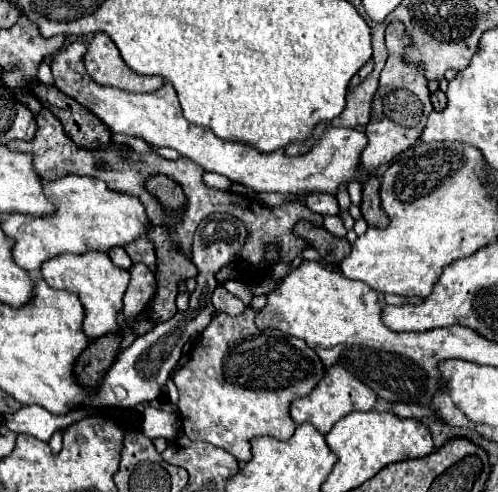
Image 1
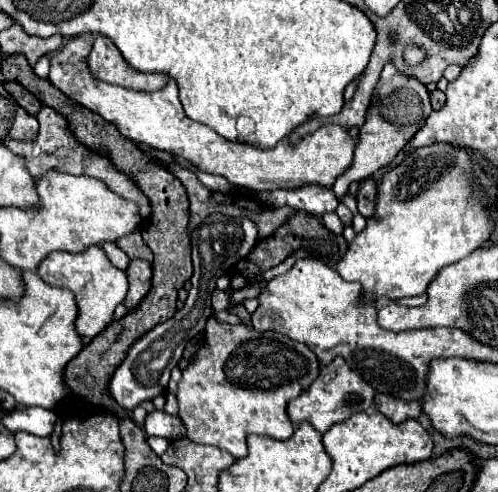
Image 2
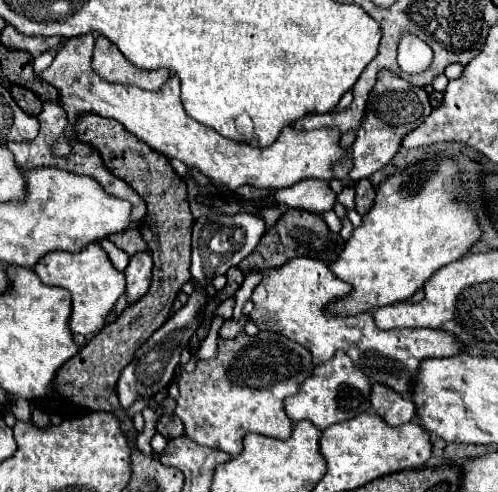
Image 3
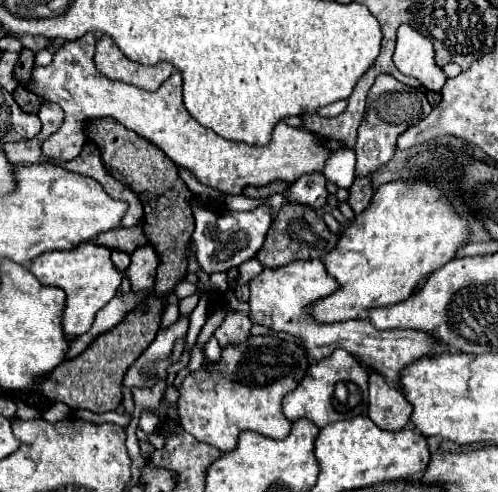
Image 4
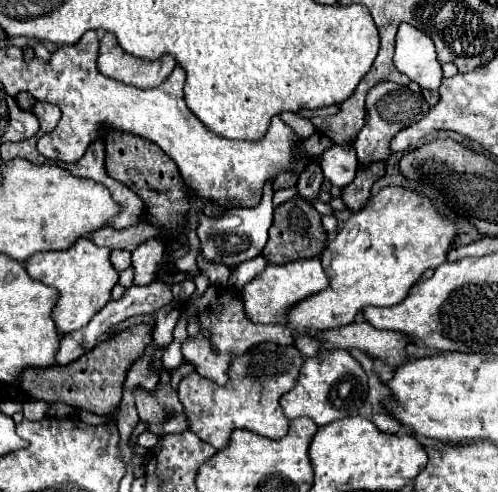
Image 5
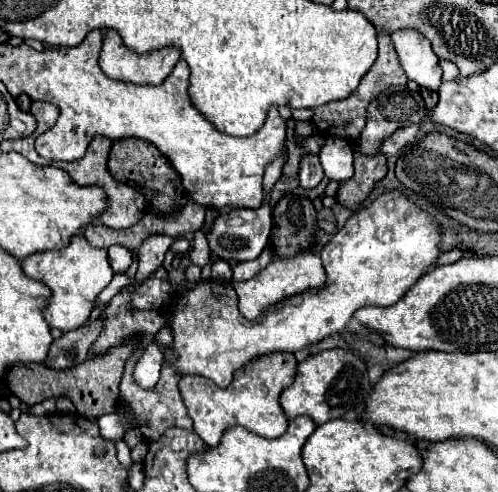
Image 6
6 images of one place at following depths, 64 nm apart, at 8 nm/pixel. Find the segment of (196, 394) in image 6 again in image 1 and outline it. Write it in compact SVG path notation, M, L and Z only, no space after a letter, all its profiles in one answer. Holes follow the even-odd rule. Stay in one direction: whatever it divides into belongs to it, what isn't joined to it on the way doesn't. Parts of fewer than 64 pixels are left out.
M248 308L240 316L214 314L208 328L202 332L190 362L174 374L174 384L180 392L178 408L184 434L190 440L200 440L224 448L234 458L238 458L238 462L250 460L250 440L254 436L288 440L294 434L296 424L288 414L290 402L298 396L308 394L324 374L324 364L304 340L286 336L280 330L258 330L254 324L254 316L256 310L252 308Z

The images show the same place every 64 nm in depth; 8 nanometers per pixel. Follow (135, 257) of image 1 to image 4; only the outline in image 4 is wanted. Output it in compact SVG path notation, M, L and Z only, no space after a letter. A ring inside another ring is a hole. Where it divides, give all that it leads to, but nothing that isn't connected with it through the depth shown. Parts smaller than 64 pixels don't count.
M142 226L114 228L96 236L96 242L102 246L108 246L110 250L122 250L126 254L132 254L138 246L144 246L148 242L148 236L144 236Z

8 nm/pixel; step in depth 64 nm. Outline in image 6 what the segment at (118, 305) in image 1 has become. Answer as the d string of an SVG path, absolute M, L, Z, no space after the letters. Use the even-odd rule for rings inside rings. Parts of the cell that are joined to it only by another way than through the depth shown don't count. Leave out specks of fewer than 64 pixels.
M72 236L70 244L62 250L50 250L50 252L36 252L22 260L22 270L26 276L44 282L52 296L44 308L44 318L50 328L56 328L60 332L76 330L80 328L90 312L96 296L110 284L114 272L108 264L106 250L92 248L84 236Z

